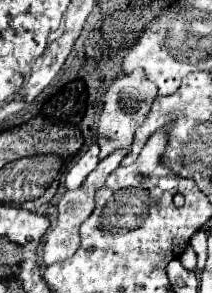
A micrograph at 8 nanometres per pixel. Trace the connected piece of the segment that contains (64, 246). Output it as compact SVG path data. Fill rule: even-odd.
M116 151L116 153L108 155L106 159L102 159L102 161L98 163L98 167L86 177L86 181L84 181L78 189L68 189L68 191L62 195L62 199L58 201L58 221L56 221L56 227L48 233L46 247L44 247L44 255L42 255L42 259L44 259L46 265L64 261L64 259L68 259L68 257L72 257L72 255L76 253L76 249L78 249L78 245L80 245L78 227L80 227L80 223L82 223L84 219L88 219L90 213L94 211L94 191L96 191L100 185L104 185L106 177L108 177L116 167L120 167L120 161L122 161L124 155L126 155L126 151Z

